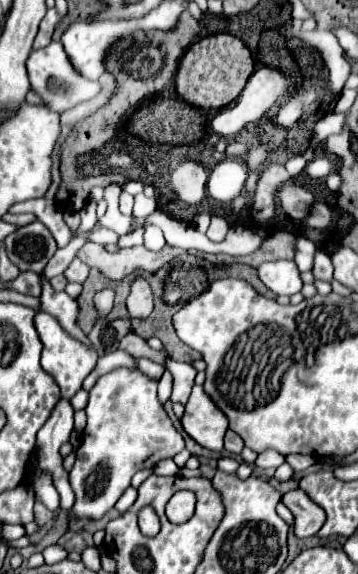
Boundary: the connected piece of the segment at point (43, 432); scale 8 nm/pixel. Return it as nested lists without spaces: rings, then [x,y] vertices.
[[[60,399],[50,415],[50,421],[46,421],[44,427],[38,431],[36,453],[32,461],[38,465],[38,469],[52,473],[54,487],[60,493],[60,507],[64,511],[72,509],[74,491],[68,481],[68,473],[62,467],[62,457],[58,451],[64,443],[70,441],[72,429],[74,429],[74,409],[66,399]]]

